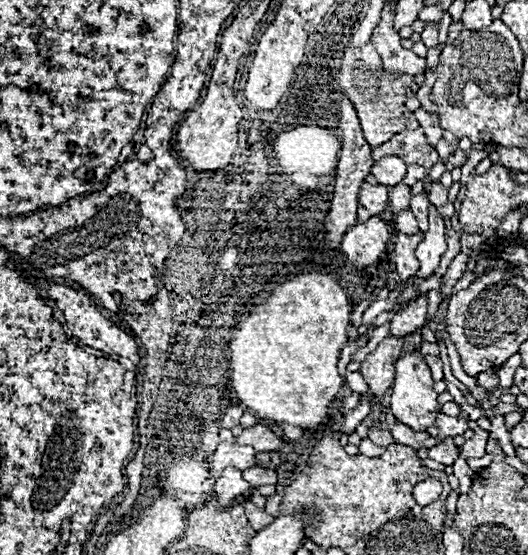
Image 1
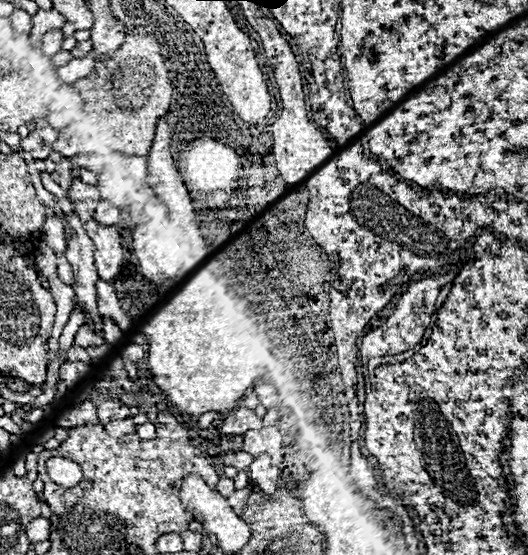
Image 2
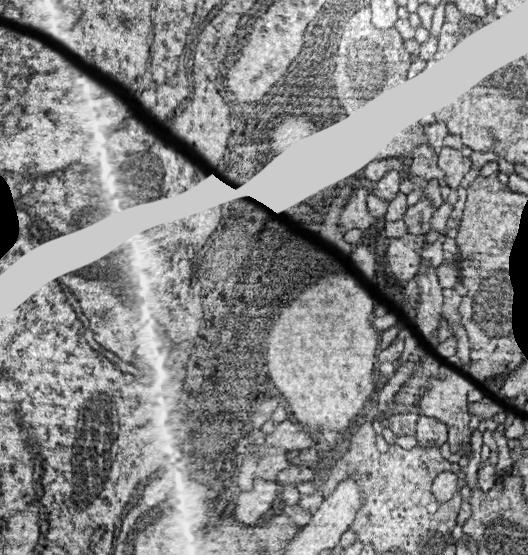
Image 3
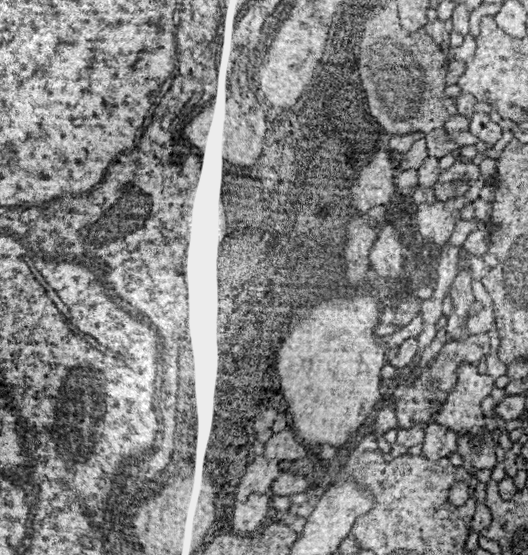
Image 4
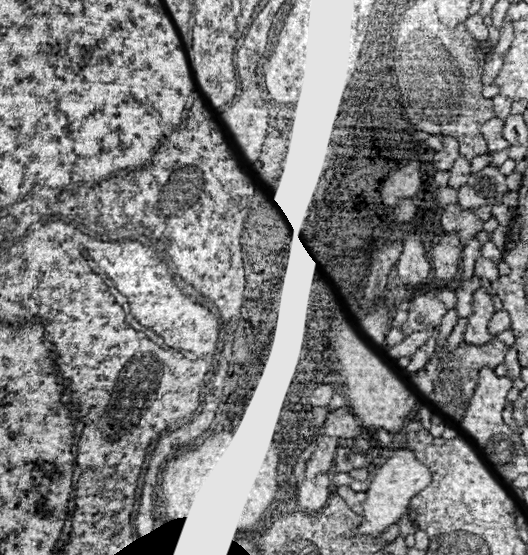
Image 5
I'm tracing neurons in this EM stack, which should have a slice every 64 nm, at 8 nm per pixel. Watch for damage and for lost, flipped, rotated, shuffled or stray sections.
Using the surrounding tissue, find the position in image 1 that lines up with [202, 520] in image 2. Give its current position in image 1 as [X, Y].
[304, 540]

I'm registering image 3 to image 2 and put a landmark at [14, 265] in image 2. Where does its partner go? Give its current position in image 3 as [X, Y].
[492, 274]

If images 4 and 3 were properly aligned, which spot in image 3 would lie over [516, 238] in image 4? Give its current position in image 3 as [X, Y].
[482, 273]

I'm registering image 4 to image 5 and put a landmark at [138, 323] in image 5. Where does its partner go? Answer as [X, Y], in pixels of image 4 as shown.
[77, 331]

